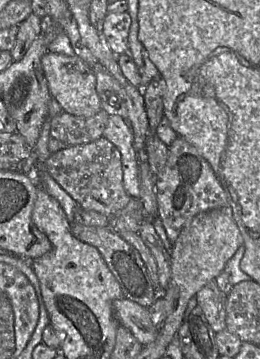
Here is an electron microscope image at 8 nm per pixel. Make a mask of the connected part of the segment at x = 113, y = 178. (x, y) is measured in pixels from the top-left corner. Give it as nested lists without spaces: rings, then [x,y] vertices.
[[[104,136],[94,142],[70,146],[51,154],[45,161],[44,168],[86,210],[112,218],[132,199],[123,186],[121,153]]]

